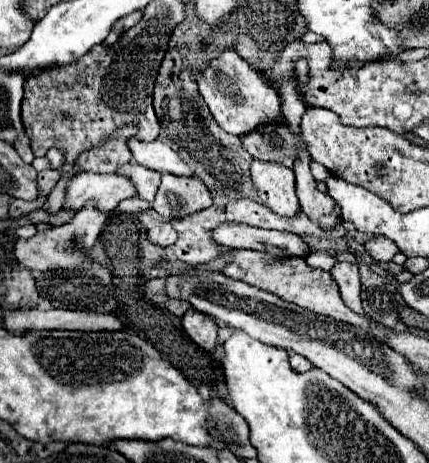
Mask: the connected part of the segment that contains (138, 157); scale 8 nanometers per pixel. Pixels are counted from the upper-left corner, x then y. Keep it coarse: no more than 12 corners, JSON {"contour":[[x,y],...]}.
{"contour":[[130,140],[134,160],[160,174],[192,178],[192,168],[160,140]]}

